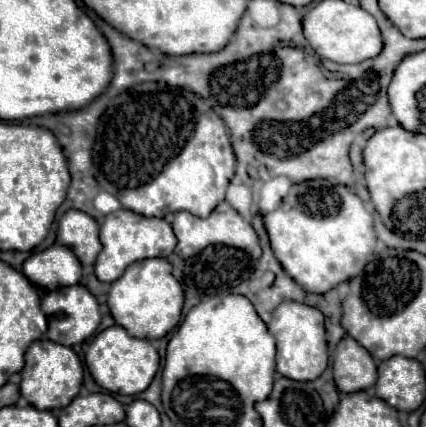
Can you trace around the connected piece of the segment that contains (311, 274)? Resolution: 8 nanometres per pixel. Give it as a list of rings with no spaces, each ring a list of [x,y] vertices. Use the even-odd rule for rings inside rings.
[[[309,180],[301,186],[295,186],[295,200],[297,206],[293,208],[277,208],[263,216],[265,228],[269,232],[271,250],[275,258],[281,262],[283,270],[291,274],[291,278],[309,294],[325,294],[327,290],[335,288],[337,284],[355,278],[363,272],[369,256],[375,248],[375,230],[373,230],[373,216],[365,210],[361,198],[351,192],[343,184],[335,184],[331,180]]]

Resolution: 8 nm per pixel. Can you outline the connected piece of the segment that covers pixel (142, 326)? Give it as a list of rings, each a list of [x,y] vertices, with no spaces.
[[[147,258],[133,262],[119,280],[109,288],[107,306],[119,326],[123,326],[133,338],[163,338],[181,320],[183,288],[171,274],[171,264],[165,258]]]

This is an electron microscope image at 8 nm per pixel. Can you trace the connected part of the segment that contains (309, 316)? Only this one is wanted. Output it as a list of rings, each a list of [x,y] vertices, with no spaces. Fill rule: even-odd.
[[[285,300],[273,310],[273,320],[269,332],[277,340],[277,372],[291,380],[315,380],[323,374],[329,362],[327,342],[325,342],[325,318],[317,308],[307,304]]]

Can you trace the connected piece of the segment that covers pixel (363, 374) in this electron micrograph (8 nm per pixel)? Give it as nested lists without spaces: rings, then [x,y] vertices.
[[[345,336],[335,348],[333,378],[339,392],[367,390],[377,380],[373,358],[351,336]]]

